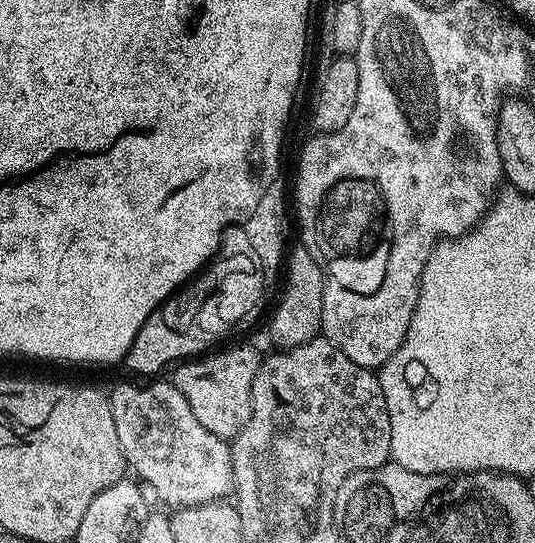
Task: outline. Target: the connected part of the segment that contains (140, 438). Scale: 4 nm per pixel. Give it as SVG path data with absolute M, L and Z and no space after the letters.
M135 382L139 384L119 384L115 389L110 389L109 399L111 401L111 409L113 410L113 423L117 426L117 438L121 441L121 450L123 457L127 459L127 467L140 481L150 482L154 485L159 495L160 501L164 505L171 504L172 509L188 508L193 504L208 504L216 501L218 498L232 491L233 488L233 466L231 465L231 446L228 441L223 440L217 434L213 434L209 430L205 430L205 426L201 426L201 422L197 422L193 410L189 410L189 402L185 402L185 394L181 394L181 390L175 388L174 383L167 384L151 384L155 382Z

